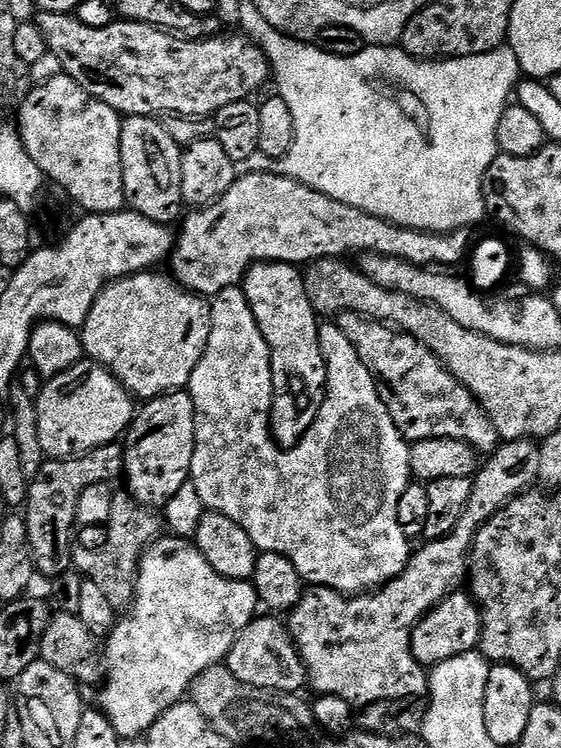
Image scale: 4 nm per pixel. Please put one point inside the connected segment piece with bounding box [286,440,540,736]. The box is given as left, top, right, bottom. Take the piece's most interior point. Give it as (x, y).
(358, 647)

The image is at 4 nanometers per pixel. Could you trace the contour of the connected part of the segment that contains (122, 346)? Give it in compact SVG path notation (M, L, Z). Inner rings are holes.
M156 270L138 272L106 285L98 294L82 329L87 359L110 370L126 391L136 398L140 399L141 396L144 402L155 396L164 396L167 392L187 389L194 374L194 366L198 366L206 350L212 321L212 306L205 297L181 288L171 275L159 276L158 273Z

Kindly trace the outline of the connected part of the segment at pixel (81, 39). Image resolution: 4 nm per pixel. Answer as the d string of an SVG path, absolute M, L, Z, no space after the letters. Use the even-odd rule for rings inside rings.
M40 12L38 25L45 36L49 53L58 58L63 75L74 78L82 90L124 116L160 118L171 114L208 118L224 106L255 97L255 92L270 80L268 55L243 34L217 34L202 40L185 40L182 36L151 28L148 24L113 22L105 28L86 26L75 15L63 12Z

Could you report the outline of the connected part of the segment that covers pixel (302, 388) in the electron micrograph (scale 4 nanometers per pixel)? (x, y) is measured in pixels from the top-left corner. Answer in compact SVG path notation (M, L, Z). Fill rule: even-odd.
M253 264L242 281L254 322L266 338L270 357L270 436L281 448L295 448L318 418L328 387L328 361L324 358L322 324L306 294L304 272L294 264Z

